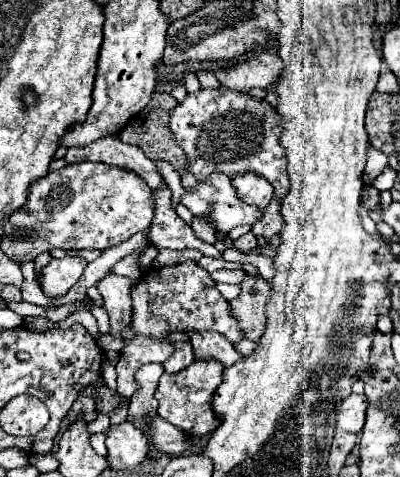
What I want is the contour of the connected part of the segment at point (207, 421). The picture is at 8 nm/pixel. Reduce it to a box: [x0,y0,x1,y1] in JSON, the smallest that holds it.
[154,361,222,439]

